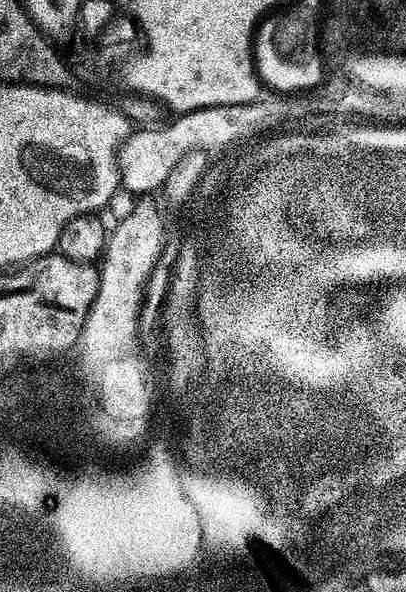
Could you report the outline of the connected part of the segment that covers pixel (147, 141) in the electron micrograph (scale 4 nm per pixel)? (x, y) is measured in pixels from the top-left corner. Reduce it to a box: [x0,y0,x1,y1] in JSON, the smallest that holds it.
[120,107,235,195]

